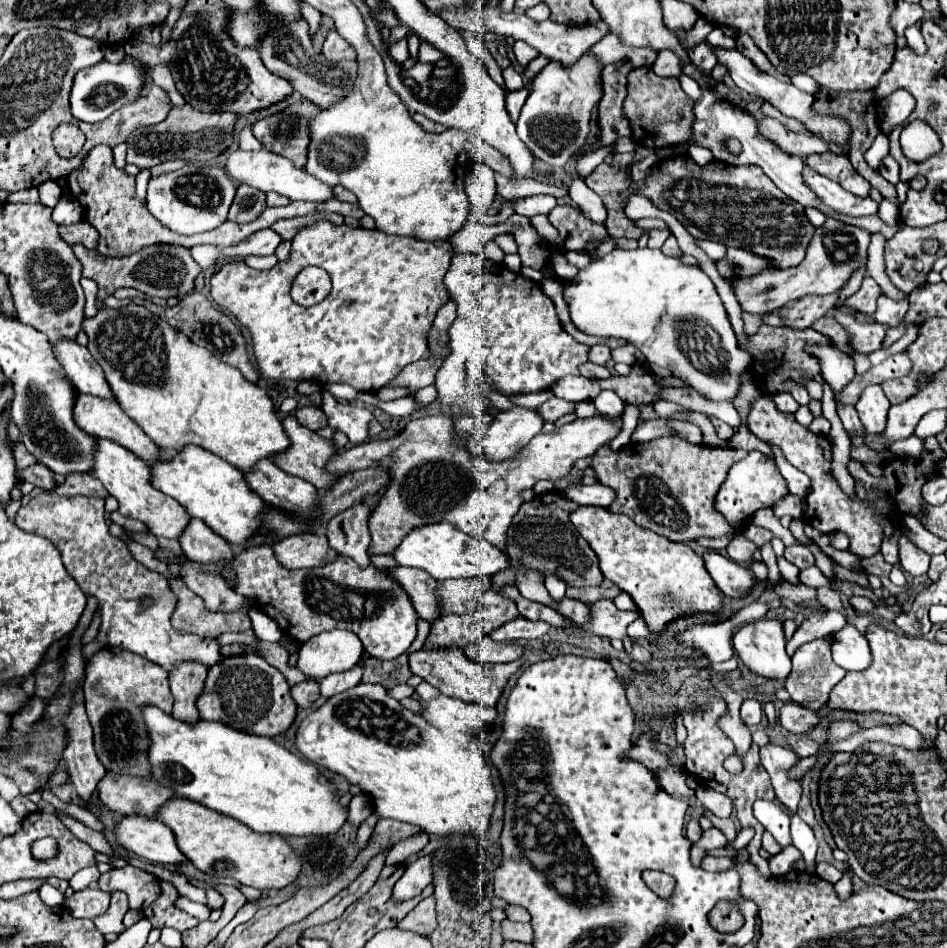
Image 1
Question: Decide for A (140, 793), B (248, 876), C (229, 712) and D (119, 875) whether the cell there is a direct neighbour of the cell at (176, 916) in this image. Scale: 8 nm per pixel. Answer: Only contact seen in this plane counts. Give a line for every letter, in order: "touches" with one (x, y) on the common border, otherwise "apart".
A: apart
B: apart
C: apart
D: touches (158, 896)

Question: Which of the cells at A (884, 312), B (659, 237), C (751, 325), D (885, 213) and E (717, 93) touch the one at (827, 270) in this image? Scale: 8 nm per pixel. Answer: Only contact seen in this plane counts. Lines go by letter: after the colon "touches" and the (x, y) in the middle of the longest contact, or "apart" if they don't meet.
A: apart
B: apart
C: touches (755, 313)
D: apart
E: touches (849, 225)

